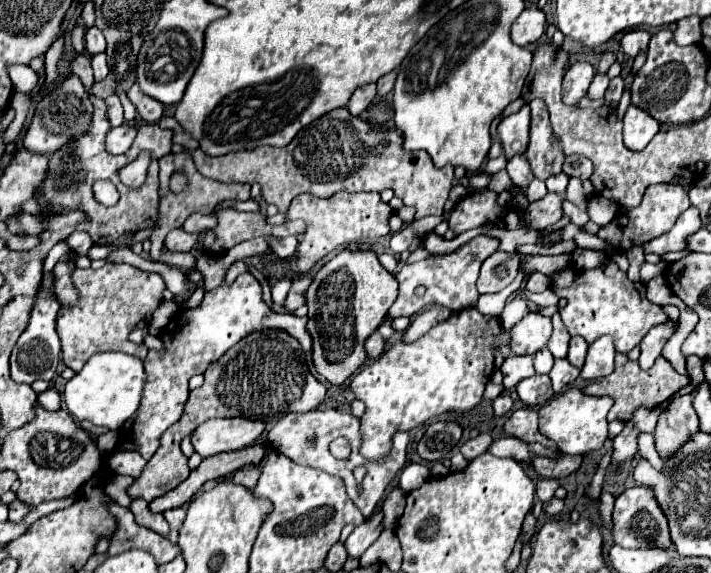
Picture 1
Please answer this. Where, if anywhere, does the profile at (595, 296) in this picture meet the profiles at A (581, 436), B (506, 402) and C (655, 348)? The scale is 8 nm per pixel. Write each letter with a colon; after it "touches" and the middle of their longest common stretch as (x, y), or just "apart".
A: apart
B: apart
C: touches (651, 328)

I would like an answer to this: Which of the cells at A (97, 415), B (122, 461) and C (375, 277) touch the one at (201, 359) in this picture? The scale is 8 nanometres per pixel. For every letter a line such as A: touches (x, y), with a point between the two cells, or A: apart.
A: touches (142, 390)
B: touches (141, 454)
C: touches (307, 328)

